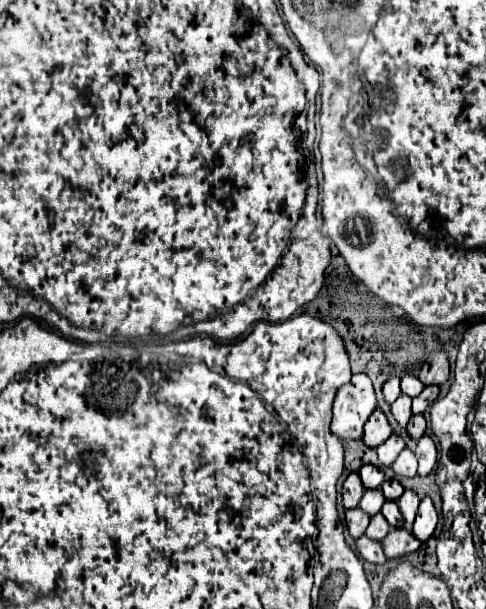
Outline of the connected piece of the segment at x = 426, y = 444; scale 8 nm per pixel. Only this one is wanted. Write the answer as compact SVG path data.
M423 436L417 444L417 450L415 450L415 456L419 460L419 476L427 476L433 472L435 468L435 462L437 462L437 448L435 448L435 442L429 438L429 436Z

